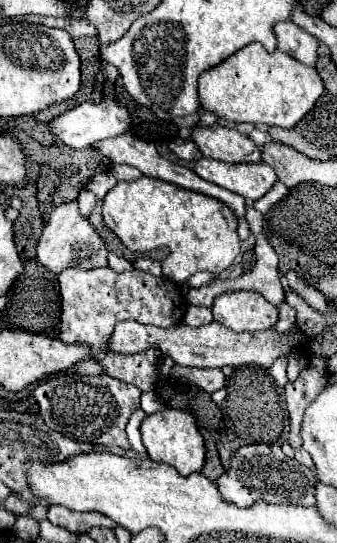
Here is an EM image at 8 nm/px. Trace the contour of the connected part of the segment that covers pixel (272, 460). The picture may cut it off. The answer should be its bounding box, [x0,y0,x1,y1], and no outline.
[218,444,316,506]

